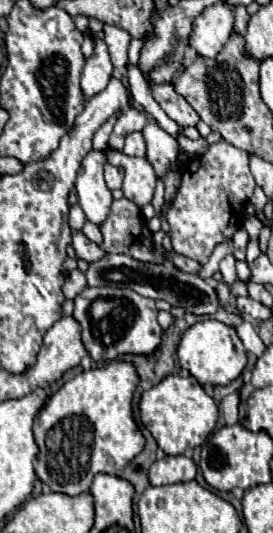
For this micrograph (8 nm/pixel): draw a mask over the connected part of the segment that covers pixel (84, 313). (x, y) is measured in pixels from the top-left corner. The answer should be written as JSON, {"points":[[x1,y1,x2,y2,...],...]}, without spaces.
{"points":[[87,287,75,297,73,319,81,325,81,339,95,363,113,361,121,355,153,355,161,343,161,327,157,323,157,307,153,299,145,299,129,289]]}

